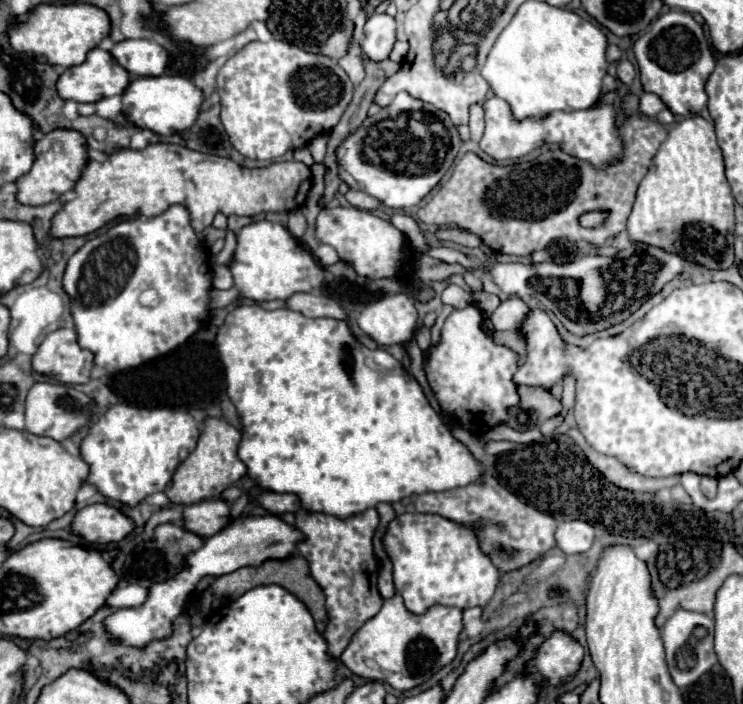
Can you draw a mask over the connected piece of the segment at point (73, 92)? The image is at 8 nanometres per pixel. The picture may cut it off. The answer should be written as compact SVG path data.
M94 48L88 52L86 60L78 66L68 68L64 74L60 74L58 78L58 94L64 100L74 100L74 102L98 102L102 98L108 96L116 96L120 92L124 92L124 88L128 88L128 84L132 82L132 74L126 68L120 68L120 64L116 64L116 60L112 58L110 52L102 50L102 48Z

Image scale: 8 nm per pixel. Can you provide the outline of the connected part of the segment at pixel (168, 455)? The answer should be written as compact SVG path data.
M118 404L100 416L80 444L82 458L90 464L90 476L86 482L96 484L104 496L134 506L146 496L166 488L176 468L196 446L198 436L200 430L196 420L188 412Z

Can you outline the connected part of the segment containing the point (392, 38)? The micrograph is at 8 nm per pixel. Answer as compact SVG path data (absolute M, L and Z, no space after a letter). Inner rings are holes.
M372 14L364 26L362 52L370 60L386 60L396 42L396 20L384 14Z

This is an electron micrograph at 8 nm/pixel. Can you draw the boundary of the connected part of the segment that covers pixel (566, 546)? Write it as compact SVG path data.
M582 520L564 522L556 530L556 544L564 554L586 552L594 542L594 528Z

